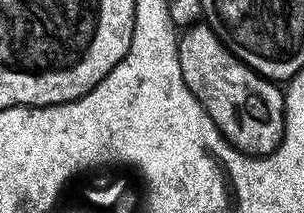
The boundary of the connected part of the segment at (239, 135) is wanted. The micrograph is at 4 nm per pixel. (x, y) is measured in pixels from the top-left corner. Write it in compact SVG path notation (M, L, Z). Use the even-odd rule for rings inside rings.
M205 23L181 30L178 58L180 75L188 91L192 91L200 107L208 111L224 141L249 157L266 157L276 151L286 126L286 99L283 90L275 82L245 65Z

